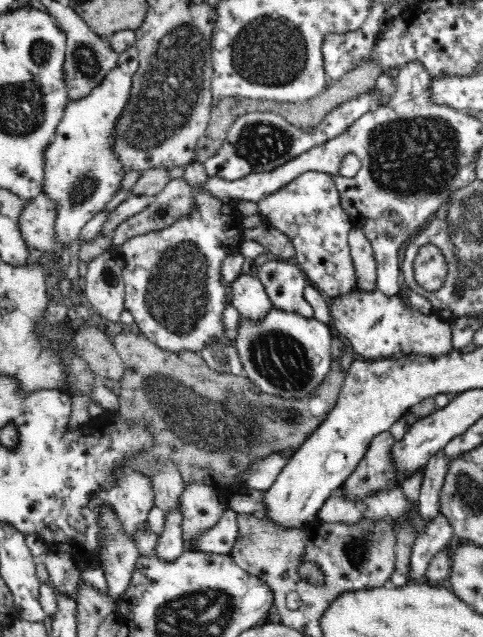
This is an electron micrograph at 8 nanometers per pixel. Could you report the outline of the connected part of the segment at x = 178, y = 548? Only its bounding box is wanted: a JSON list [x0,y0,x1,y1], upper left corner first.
[153,510,185,563]

